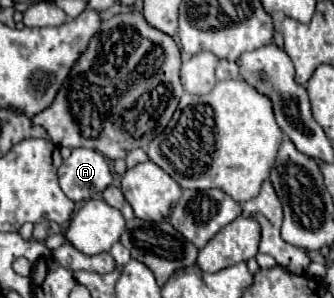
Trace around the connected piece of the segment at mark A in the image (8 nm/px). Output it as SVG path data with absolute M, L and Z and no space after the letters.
M74 149L72 155L58 167L58 179L60 189L74 203L96 197L112 183L106 159L92 149Z

